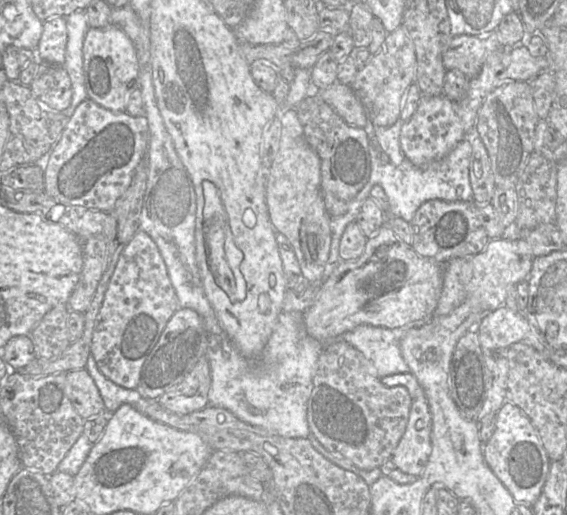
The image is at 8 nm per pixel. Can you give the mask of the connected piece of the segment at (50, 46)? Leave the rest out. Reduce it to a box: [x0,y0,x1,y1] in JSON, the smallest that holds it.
[35,16,67,65]

